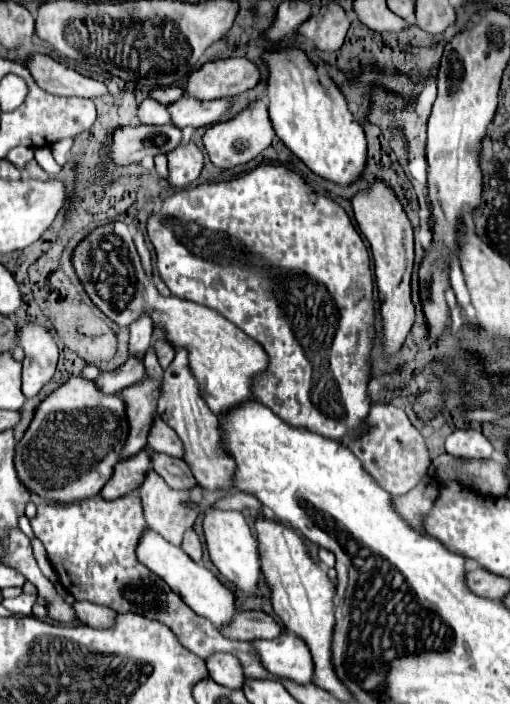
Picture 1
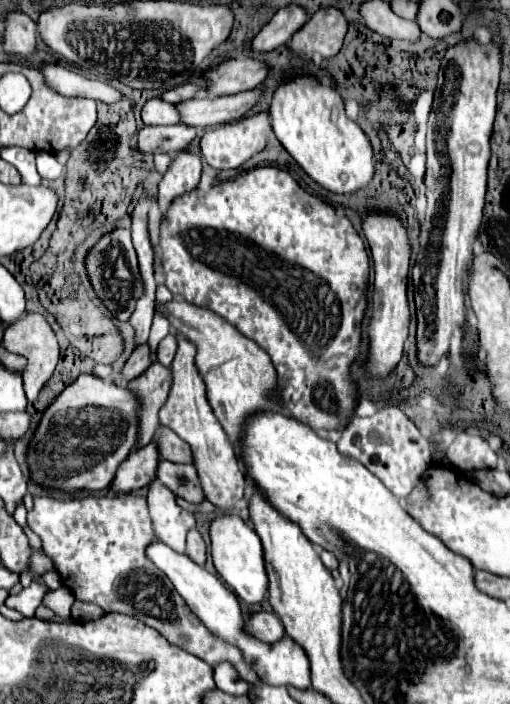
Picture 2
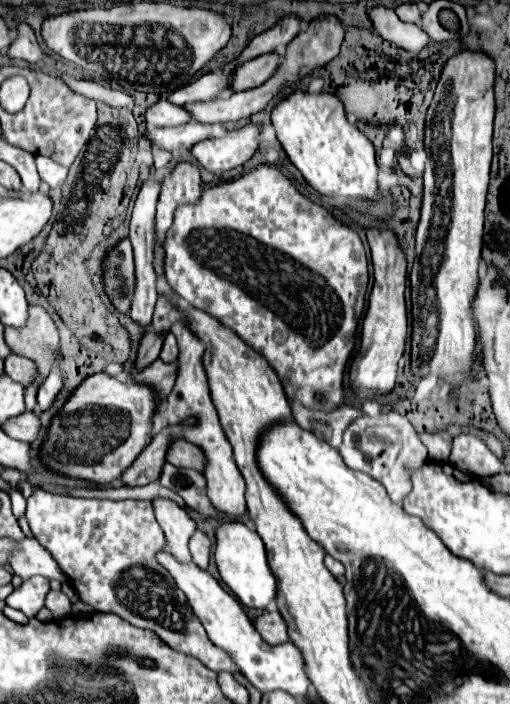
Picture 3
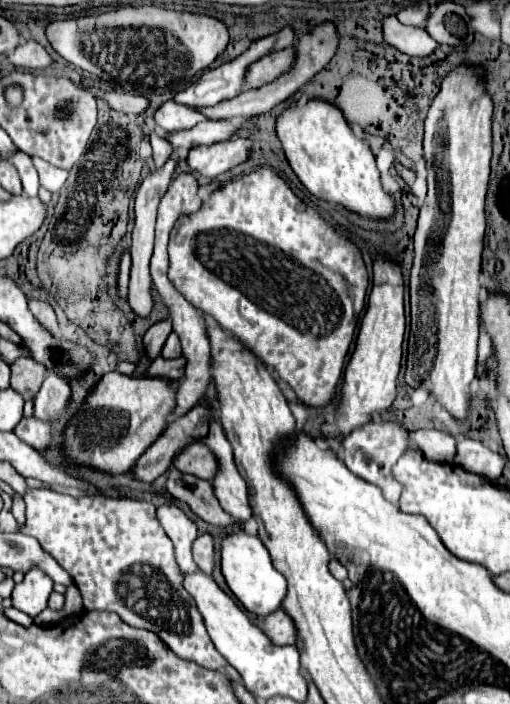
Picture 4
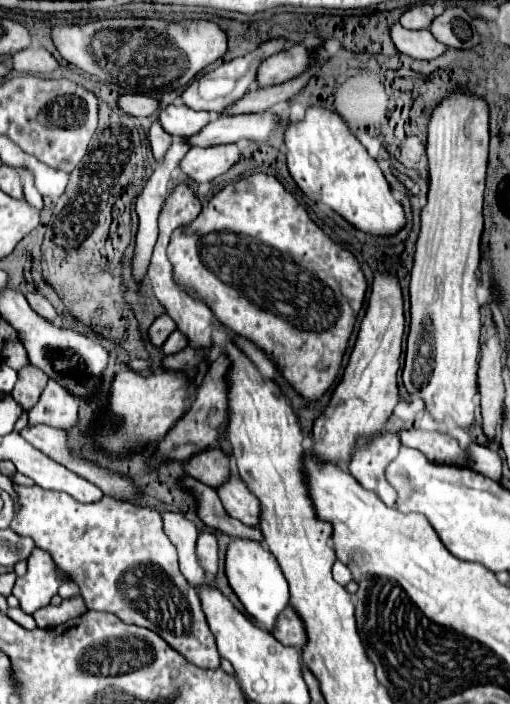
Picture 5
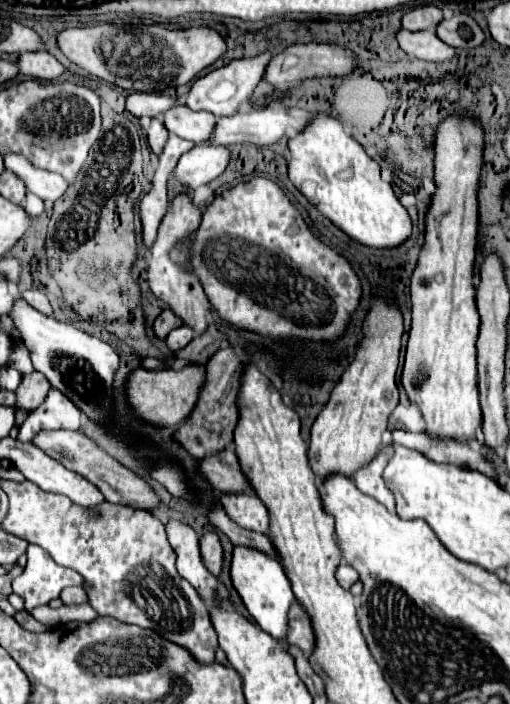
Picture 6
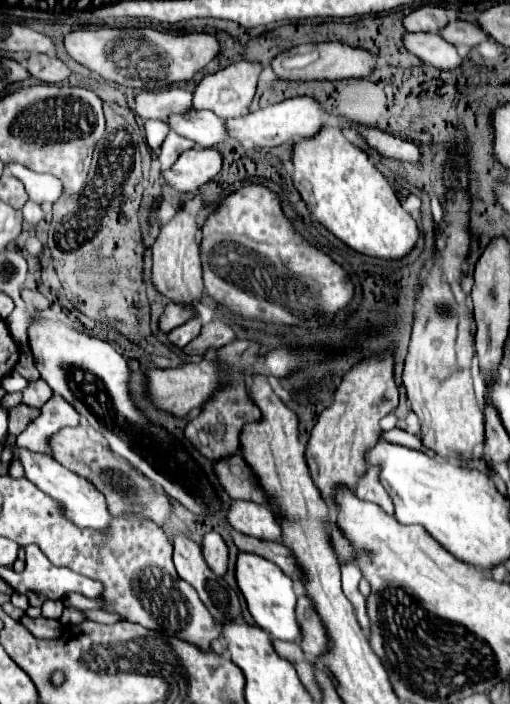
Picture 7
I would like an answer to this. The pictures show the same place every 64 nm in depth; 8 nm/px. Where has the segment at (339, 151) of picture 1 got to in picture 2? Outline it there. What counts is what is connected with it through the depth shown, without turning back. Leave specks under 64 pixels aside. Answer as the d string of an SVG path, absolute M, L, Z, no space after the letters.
M310 76L280 86L270 106L270 118L280 144L324 190L332 194L354 194L372 182L372 144L362 128L346 118L344 102L332 86L316 86L316 80Z

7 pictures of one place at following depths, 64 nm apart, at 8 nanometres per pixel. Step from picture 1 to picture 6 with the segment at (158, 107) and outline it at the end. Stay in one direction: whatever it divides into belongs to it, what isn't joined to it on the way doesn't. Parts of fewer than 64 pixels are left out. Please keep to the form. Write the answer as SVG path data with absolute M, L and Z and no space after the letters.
M176 106L164 114L164 126L184 140L208 144L212 140L212 130L216 128L216 116L212 112L194 112L186 106Z

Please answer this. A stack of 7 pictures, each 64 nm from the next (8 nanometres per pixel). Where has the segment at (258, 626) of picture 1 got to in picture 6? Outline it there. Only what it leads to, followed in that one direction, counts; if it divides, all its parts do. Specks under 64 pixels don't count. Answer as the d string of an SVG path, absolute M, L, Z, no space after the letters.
M294 602L290 606L290 624L292 626L286 642L298 646L306 656L310 656L310 652L314 652L316 646L316 634L312 628L312 620L300 602Z

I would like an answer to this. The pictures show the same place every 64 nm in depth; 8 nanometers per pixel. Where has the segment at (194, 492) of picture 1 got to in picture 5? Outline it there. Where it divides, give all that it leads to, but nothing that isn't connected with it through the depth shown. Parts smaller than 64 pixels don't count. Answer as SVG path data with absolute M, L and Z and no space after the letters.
M166 512L162 516L162 520L164 520L166 536L178 550L180 572L184 574L184 578L196 588L200 588L202 584L210 584L216 588L216 584L206 578L204 568L200 568L200 564L198 564L198 556L196 556L198 530L196 530L196 526L190 520L186 520L182 514L174 514L174 512Z

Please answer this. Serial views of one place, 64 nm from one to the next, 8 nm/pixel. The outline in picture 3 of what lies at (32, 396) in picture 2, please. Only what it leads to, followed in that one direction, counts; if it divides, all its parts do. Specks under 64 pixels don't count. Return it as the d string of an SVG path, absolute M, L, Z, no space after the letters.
M30 304L30 318L24 328L4 328L4 339L10 350L18 356L26 356L36 362L38 366L38 380L36 384L26 388L26 410L32 412L36 406L36 390L40 382L48 376L54 358L60 352L58 344L58 328L52 316L38 304Z

